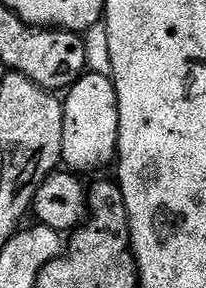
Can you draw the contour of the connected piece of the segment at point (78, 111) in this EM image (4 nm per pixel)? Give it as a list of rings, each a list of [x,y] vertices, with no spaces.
[[[89,70],[67,90],[64,97],[62,157],[63,166],[75,173],[94,171],[115,160],[118,141],[117,89],[111,76]]]

